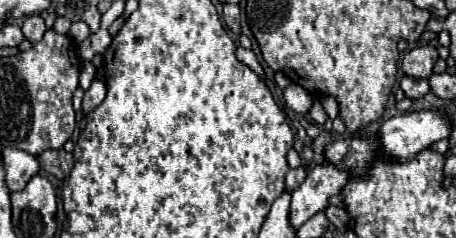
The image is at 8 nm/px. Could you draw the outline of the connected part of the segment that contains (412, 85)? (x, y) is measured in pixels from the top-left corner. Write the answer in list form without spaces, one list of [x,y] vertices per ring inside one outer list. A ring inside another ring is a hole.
[[[403,76],[401,80],[401,90],[405,92],[407,98],[421,98],[429,92],[429,82],[423,78],[411,78],[411,76]]]

